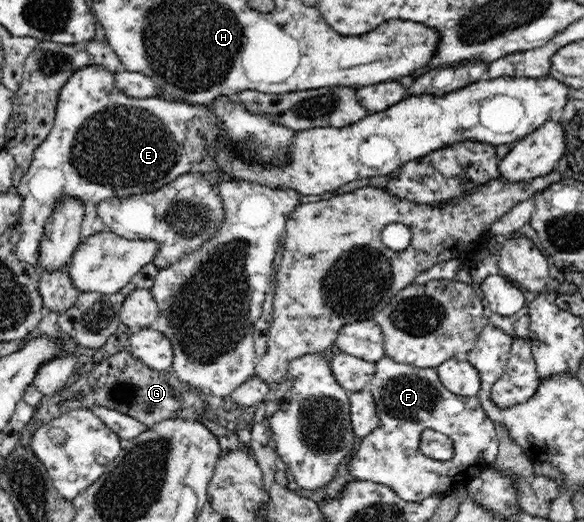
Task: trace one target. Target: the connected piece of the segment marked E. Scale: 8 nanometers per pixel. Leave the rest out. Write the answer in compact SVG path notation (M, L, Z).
M99 65L80 68L70 76L70 82L58 96L55 109L54 127L49 136L34 152L34 160L23 173L16 189L21 193L22 212L18 220L20 239L16 244L19 261L37 264L41 250L41 240L47 220L55 209L56 202L64 195L81 197L82 204L99 204L112 197L128 197L157 191L166 184L173 183L185 174L215 174L224 172L230 178L243 182L275 187L280 190L297 191L304 200L310 197L324 197L341 188L343 184L357 178L371 178L391 174L400 165L416 157L427 156L435 149L447 148L456 141L475 140L485 144L511 144L525 138L551 118L553 112L561 110L567 102L566 82L549 77L546 80L533 77L506 76L497 79L479 80L467 88L445 96L408 96L385 111L368 114L358 123L349 127L319 127L296 131L288 146L284 161L259 161L245 159L241 153L227 143L221 127L222 119L211 109L194 106L181 100L165 101L160 97L131 98L118 90L114 84L116 75Z

